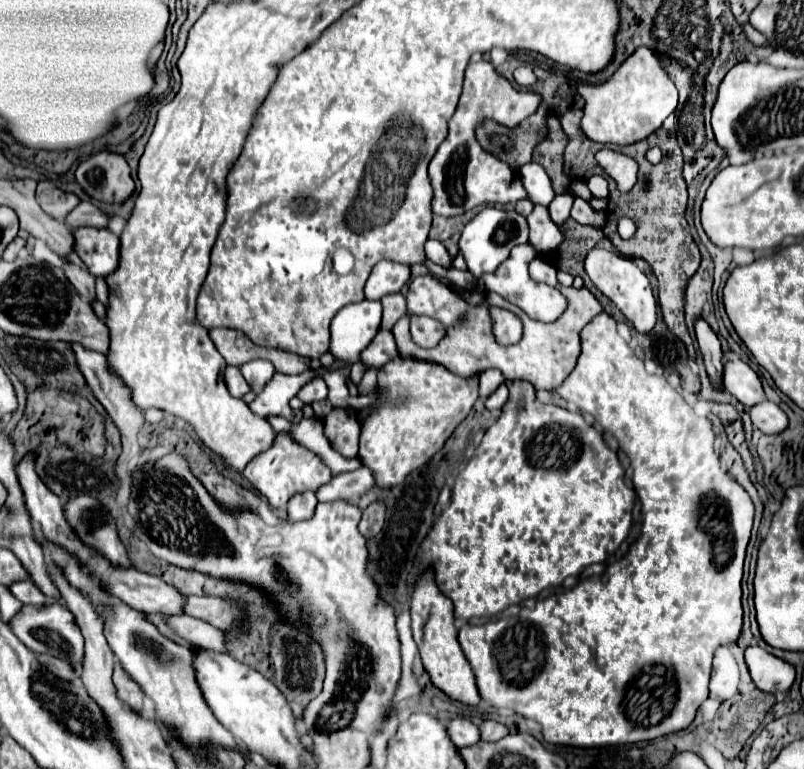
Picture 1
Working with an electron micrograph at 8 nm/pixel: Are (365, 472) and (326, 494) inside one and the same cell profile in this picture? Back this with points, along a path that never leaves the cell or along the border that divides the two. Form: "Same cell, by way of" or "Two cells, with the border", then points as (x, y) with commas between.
Same cell, by way of (338, 486), (327, 494)

